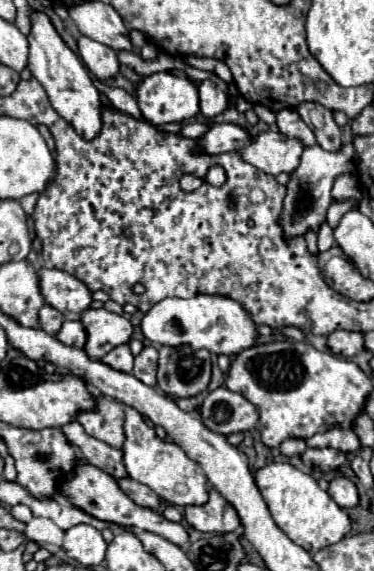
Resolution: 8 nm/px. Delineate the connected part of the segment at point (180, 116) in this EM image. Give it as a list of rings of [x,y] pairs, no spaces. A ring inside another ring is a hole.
[[[153,73],[145,77],[137,91],[137,105],[145,121],[151,125],[165,125],[165,123],[181,123],[189,121],[199,113],[199,93],[197,87],[193,85],[191,79],[187,77],[177,77],[173,73]]]

